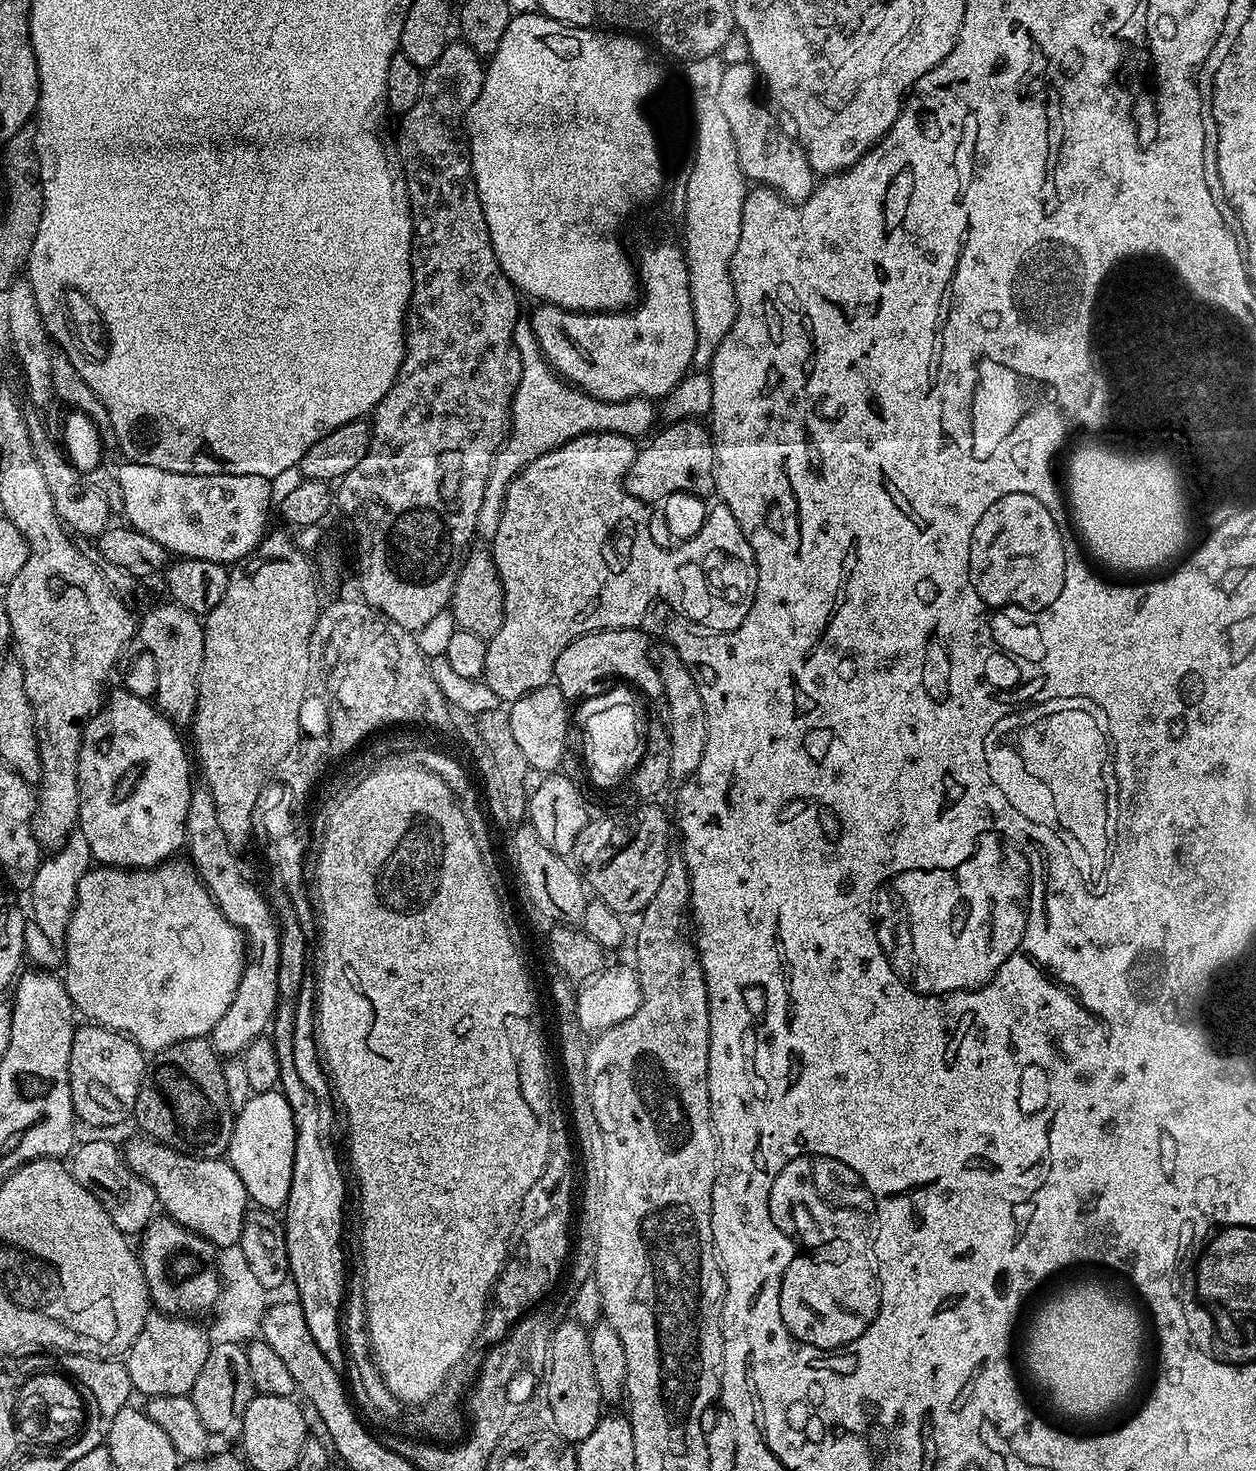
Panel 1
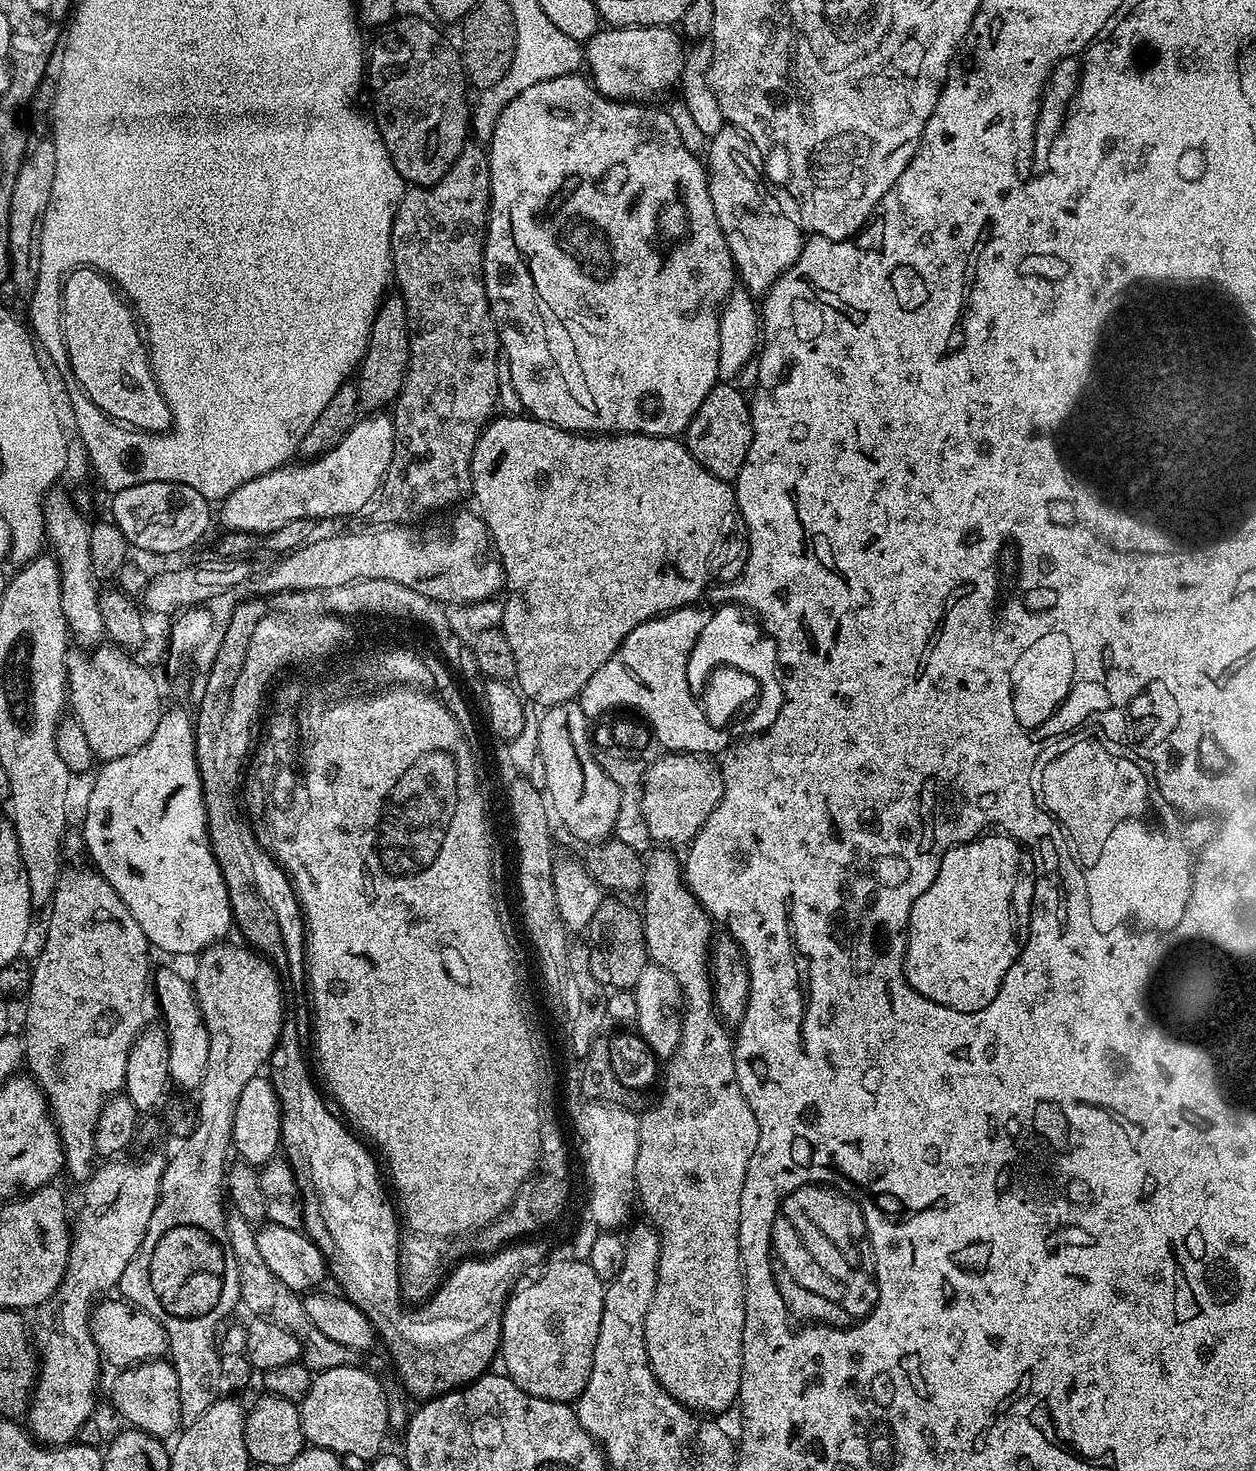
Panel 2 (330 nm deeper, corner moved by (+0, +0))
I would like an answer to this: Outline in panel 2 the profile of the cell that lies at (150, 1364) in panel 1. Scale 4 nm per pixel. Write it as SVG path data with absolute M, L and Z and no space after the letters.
M167 1359L147 1360L115 1373L112 1400L125 1425L157 1438L168 1438L181 1427L178 1402L178 1374Z

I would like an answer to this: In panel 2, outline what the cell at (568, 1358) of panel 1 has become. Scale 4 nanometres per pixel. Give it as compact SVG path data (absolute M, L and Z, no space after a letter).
M564 1258L551 1264L533 1284L524 1284L508 1298L501 1318L501 1340L508 1340L508 1332L516 1332L516 1340L500 1344L499 1355L504 1358L503 1371L512 1368L507 1376L516 1376L514 1380L524 1384L522 1390L532 1388L532 1393L540 1392L538 1398L566 1404L579 1400L586 1382L590 1382L606 1284L594 1274L587 1260Z

